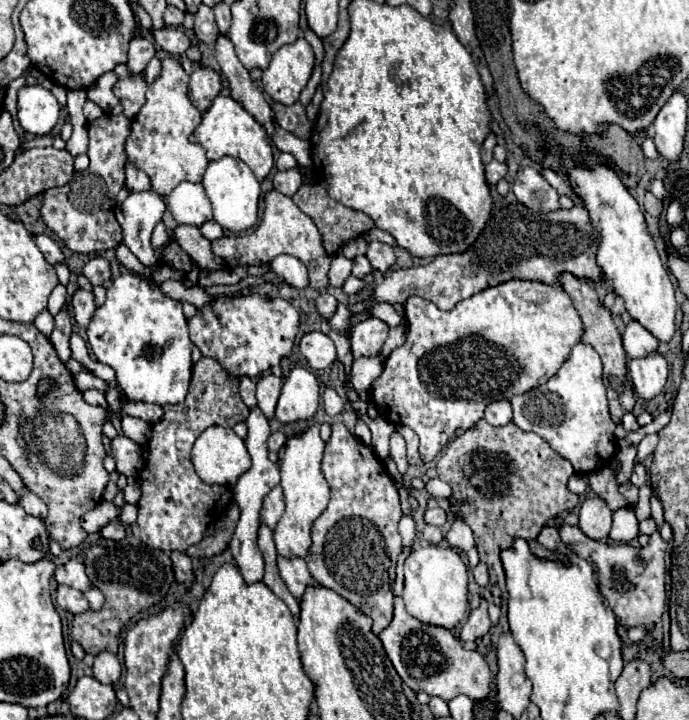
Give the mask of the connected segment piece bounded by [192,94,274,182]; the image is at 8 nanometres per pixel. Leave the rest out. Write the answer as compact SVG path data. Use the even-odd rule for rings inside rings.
M220 94L220 96L214 98L212 106L204 112L200 126L194 130L192 140L206 150L208 160L218 160L222 156L240 158L242 162L246 162L250 166L250 170L254 172L254 176L256 176L258 182L262 182L268 176L270 168L274 166L274 160L272 160L272 142L270 142L270 136L266 134L264 126L258 124L254 120L254 116L248 114L230 96L222 96Z

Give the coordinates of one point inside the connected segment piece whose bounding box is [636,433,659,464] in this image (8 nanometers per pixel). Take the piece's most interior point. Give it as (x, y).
(647, 446)

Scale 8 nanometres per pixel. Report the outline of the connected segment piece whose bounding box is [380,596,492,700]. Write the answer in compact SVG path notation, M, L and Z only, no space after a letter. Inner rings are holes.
M400 596L394 598L394 618L390 626L380 632L380 640L396 672L414 692L426 692L428 696L440 696L444 700L452 700L458 694L478 700L490 692L492 676L486 660L476 650L468 652L450 630L418 622L406 612Z

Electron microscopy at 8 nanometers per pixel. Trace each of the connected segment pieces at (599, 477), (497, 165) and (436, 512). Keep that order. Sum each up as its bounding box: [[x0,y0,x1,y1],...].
[[588,466,630,510],[485,159,507,185],[424,508,446,526]]

